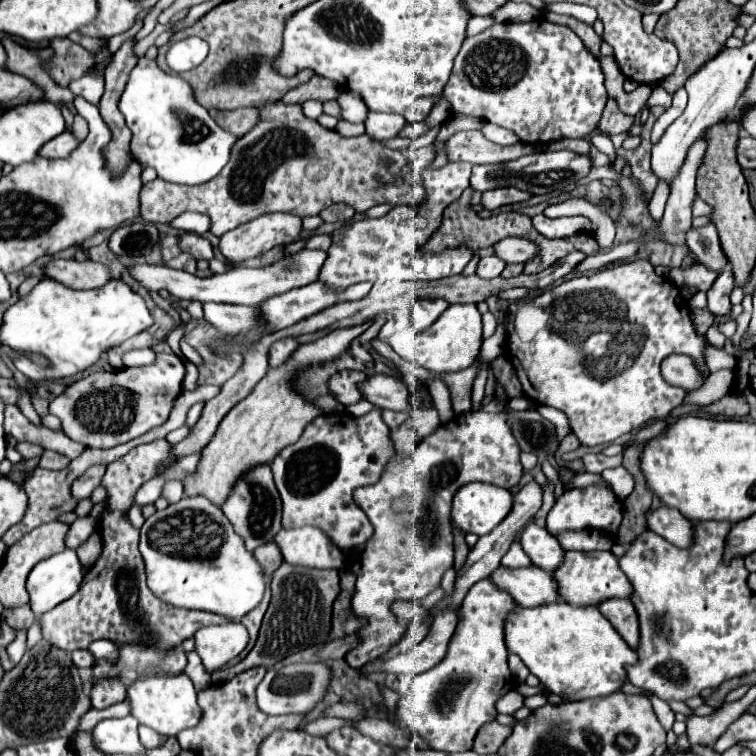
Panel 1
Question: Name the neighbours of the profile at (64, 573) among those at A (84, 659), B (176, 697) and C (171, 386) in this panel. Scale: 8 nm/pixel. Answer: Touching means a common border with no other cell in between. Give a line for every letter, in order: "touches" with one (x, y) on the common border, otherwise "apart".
A: apart
B: apart
C: apart

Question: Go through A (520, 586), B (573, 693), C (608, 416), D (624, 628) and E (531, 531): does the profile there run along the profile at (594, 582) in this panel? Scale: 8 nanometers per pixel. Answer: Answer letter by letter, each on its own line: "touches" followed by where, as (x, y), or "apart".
A: touches (556, 585)
B: touches (576, 604)
C: apart
D: touches (612, 598)
E: touches (559, 563)

